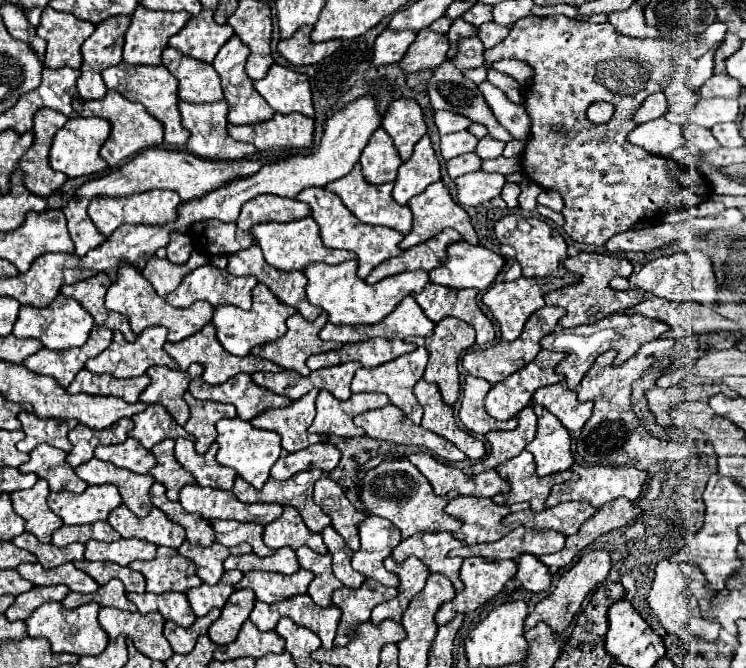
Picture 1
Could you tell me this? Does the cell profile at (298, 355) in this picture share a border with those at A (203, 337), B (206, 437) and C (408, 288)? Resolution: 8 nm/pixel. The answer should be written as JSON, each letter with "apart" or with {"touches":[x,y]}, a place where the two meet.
{"A":{"touches":[268,359]},"B":"apart","C":{"touches":[326,314]}}

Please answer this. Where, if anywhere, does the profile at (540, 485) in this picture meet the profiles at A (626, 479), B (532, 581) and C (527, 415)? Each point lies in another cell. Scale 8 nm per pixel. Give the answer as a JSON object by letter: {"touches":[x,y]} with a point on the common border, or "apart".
{"A":{"touches":[559,483]},"B":"apart","C":{"touches":[509,459]}}

